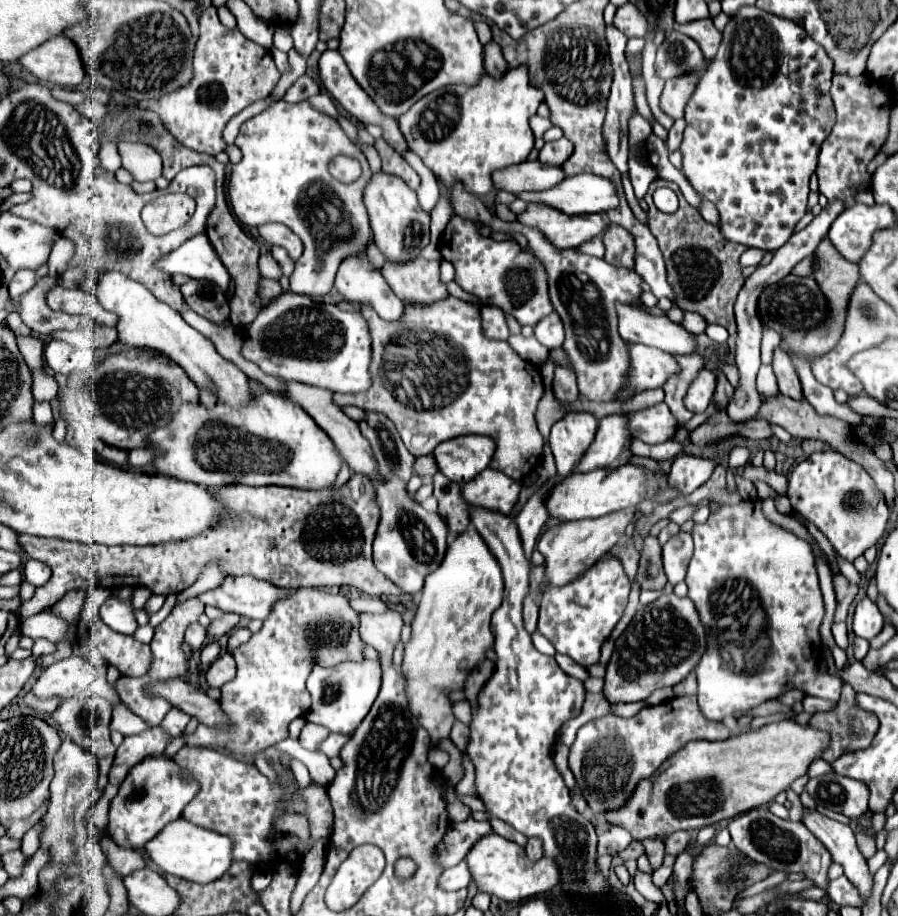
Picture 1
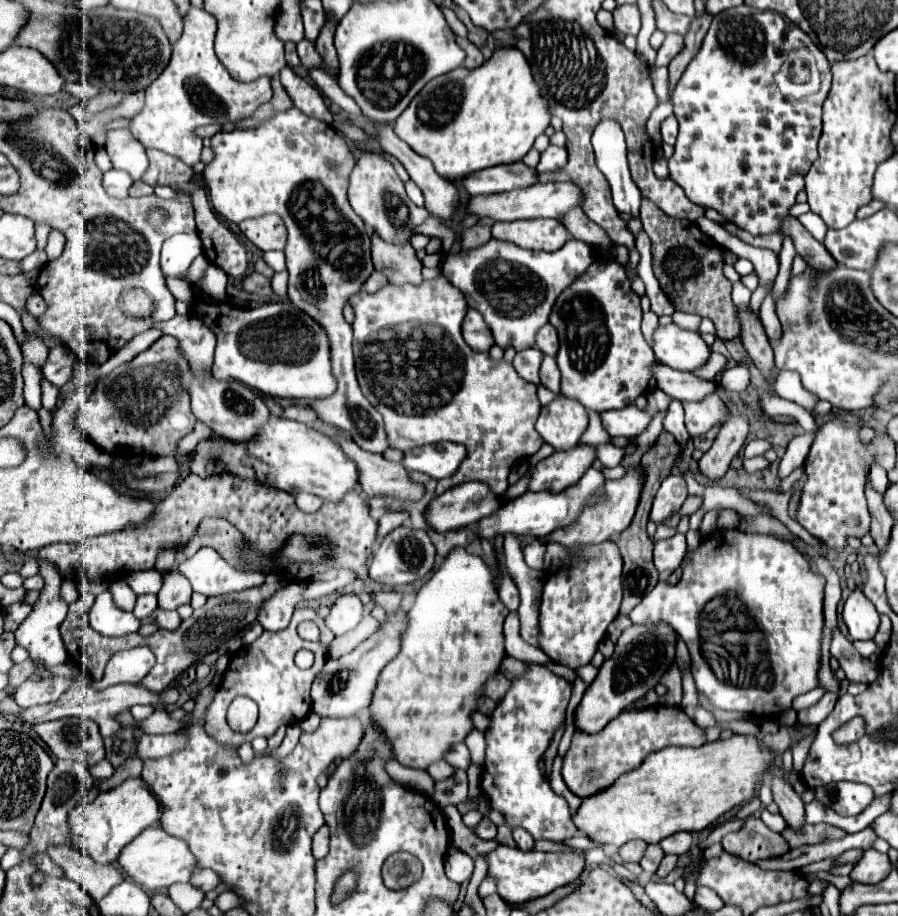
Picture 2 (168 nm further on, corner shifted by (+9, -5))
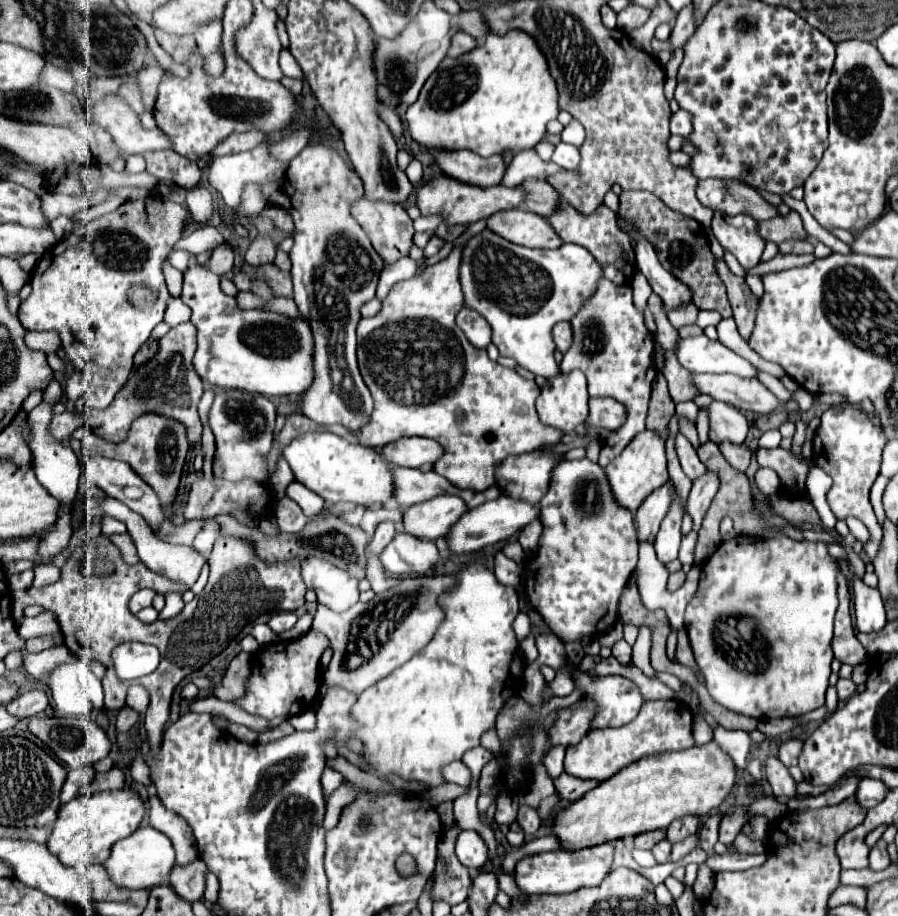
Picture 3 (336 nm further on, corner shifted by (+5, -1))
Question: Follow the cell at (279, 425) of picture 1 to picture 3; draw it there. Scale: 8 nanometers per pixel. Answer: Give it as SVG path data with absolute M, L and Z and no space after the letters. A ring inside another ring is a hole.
M306 434L284 448L284 458L288 460L296 480L312 492L320 494L328 504L354 502L370 508L374 504L384 506L392 498L394 482L386 460L376 450L360 446L336 434Z

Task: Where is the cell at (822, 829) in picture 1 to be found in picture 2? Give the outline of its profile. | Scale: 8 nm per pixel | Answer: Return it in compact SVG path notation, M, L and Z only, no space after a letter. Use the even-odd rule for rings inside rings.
M774 776L772 778L772 796L774 802L780 808L782 818L786 820L788 828L800 832L804 828L804 802L802 798L792 790L790 784L786 784L782 780L782 776Z

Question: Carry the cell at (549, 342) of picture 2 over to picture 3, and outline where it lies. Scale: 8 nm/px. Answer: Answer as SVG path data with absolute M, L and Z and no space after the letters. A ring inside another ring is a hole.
M558 322L552 330L554 334L554 342L556 342L556 348L564 354L570 346L572 346L572 326L570 322Z

